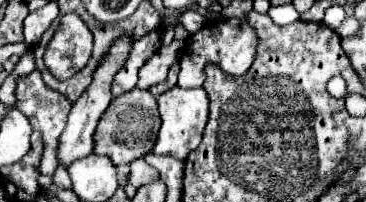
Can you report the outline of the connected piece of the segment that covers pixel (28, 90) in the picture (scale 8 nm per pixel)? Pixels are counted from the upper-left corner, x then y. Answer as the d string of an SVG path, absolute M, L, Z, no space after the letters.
M34 70L28 76L20 76L16 80L16 106L28 116L32 128L42 132L44 154L42 154L42 162L40 162L40 172L42 174L54 174L54 170L58 166L56 150L58 150L58 144L60 144L60 134L66 128L66 116L72 108L72 102L66 96L62 96L60 92L46 86L44 80L42 80L42 74L38 70Z

